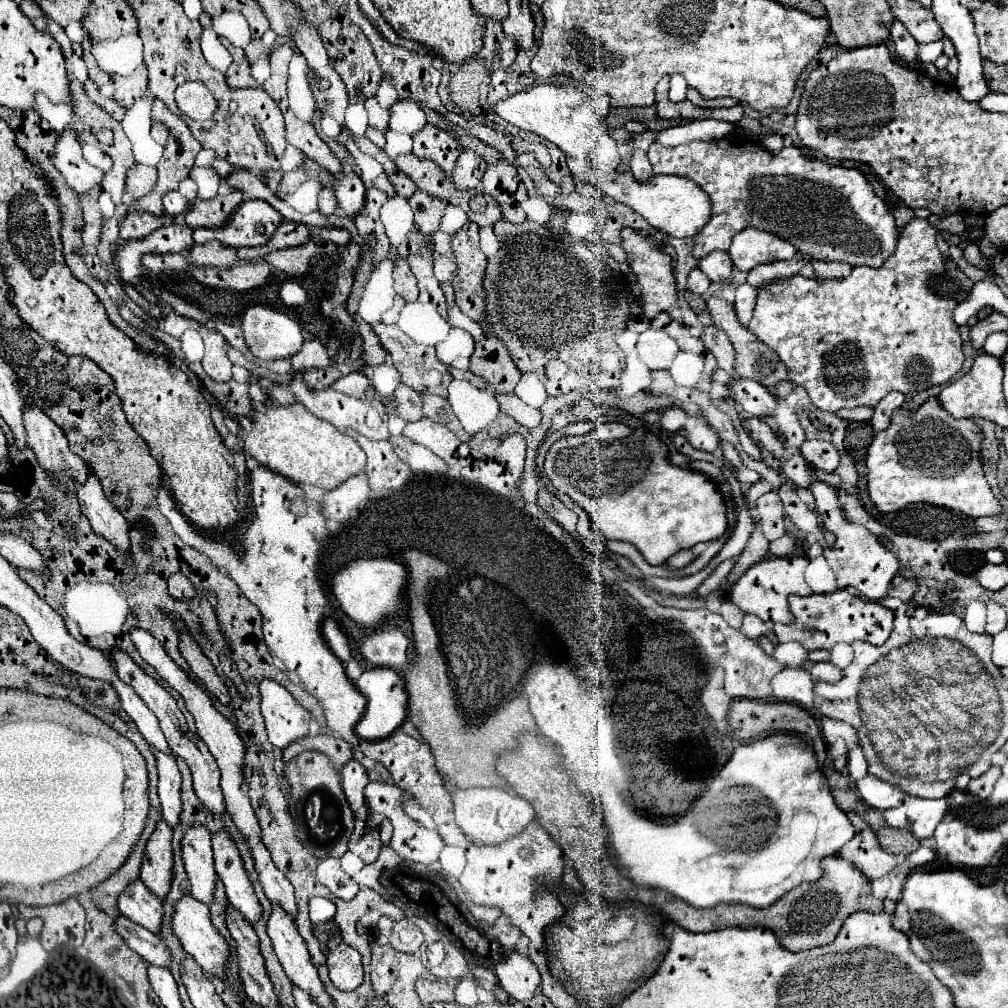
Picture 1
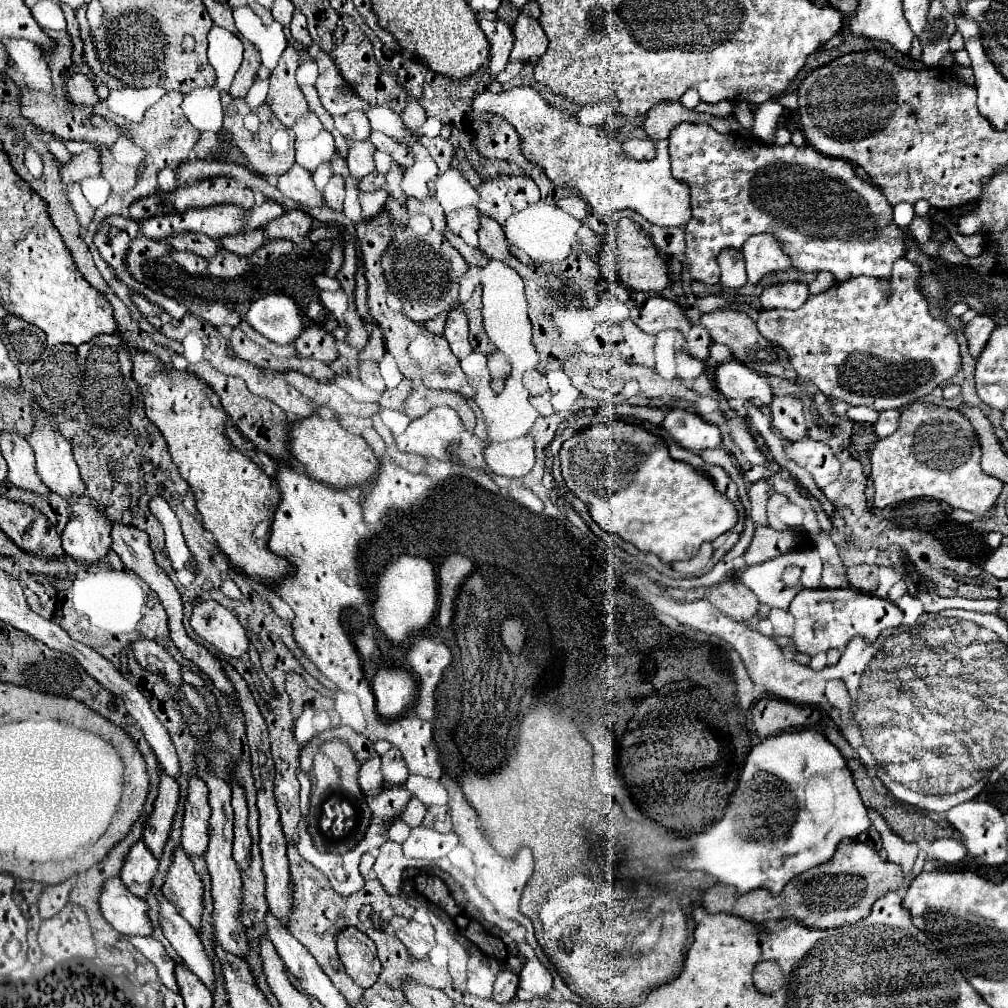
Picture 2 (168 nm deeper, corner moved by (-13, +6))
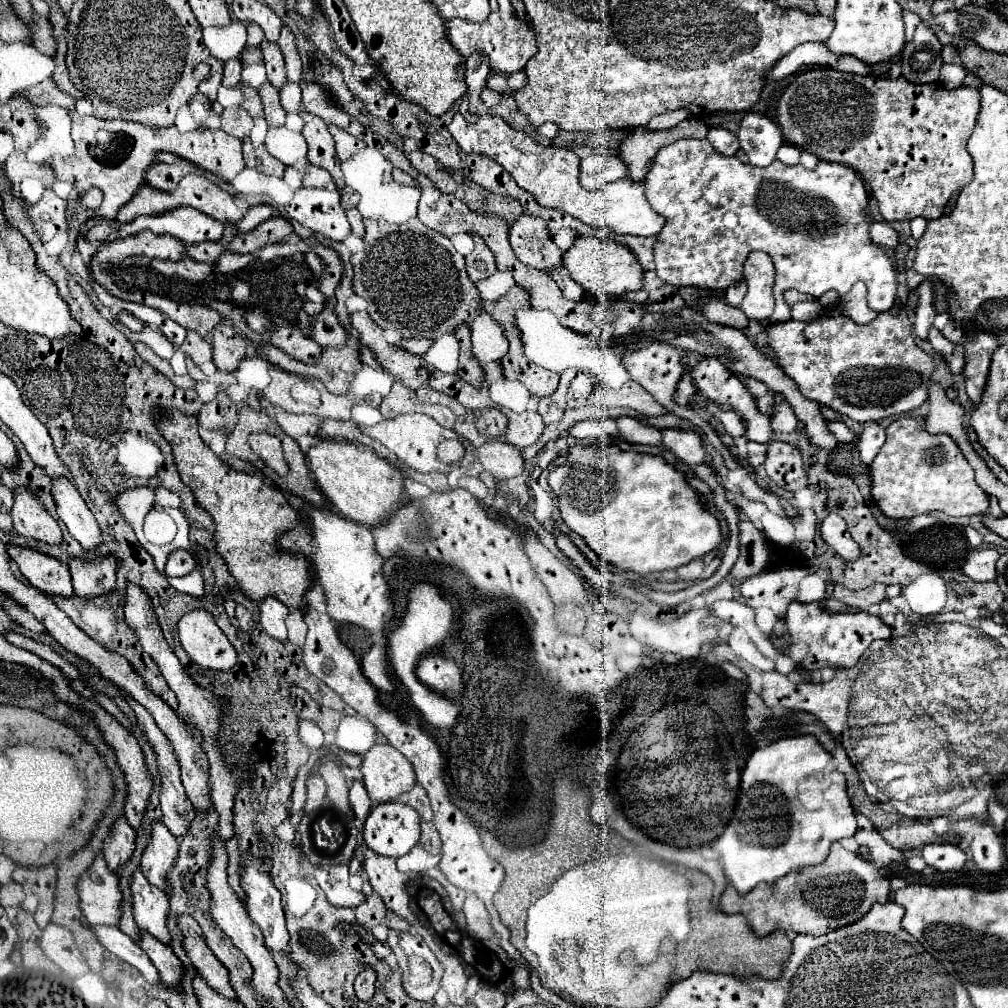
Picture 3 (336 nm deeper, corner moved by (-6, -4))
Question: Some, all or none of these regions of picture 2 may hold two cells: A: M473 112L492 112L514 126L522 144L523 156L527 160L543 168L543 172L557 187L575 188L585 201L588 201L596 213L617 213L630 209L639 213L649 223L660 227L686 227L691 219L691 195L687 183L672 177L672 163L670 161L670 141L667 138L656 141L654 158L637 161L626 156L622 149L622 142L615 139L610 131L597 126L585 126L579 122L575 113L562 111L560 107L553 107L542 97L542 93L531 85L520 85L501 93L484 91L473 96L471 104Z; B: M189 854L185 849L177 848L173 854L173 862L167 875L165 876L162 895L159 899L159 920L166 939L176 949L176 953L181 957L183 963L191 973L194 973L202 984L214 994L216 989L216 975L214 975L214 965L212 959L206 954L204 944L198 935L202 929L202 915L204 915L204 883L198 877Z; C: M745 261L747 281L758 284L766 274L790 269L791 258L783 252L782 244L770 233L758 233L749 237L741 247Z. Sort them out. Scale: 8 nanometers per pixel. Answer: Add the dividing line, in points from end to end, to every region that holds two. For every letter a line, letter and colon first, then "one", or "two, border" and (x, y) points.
A: one
B: two, border (161, 895), (178, 913), (197, 932)
C: one

